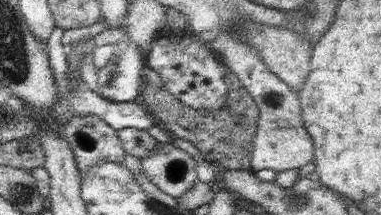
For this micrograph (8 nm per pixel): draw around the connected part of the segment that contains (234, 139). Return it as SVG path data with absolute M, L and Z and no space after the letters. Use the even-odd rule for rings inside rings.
M230 70L224 82L228 84L228 101L218 111L193 110L192 107L176 101L166 90L160 89L148 79L142 81L139 95L152 117L166 123L168 129L177 137L193 143L206 161L220 162L230 170L251 170L253 139L259 120L259 109L234 72Z

